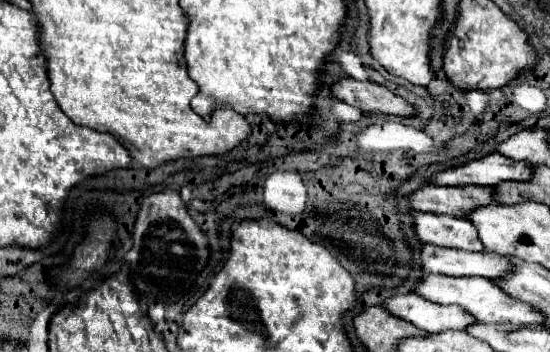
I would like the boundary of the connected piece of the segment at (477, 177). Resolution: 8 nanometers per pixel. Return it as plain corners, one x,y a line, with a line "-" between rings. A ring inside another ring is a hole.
489,154
481,160
471,160
465,166
437,172
433,182
439,186
499,186
501,182
529,182
533,166
527,162
511,160
503,154

